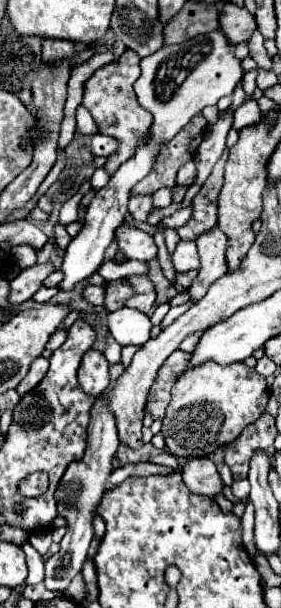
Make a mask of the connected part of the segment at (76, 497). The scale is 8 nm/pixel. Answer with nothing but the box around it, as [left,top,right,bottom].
[44,397,120,591]

